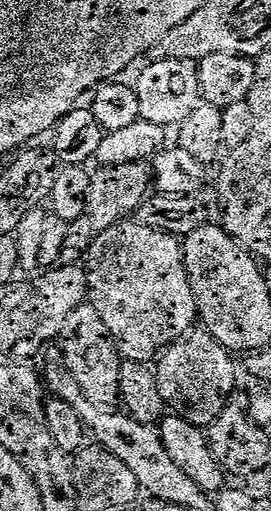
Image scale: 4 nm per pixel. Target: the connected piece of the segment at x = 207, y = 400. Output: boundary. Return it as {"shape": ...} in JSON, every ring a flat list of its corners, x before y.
{"shape":[[191,331,170,345,157,361,160,398,164,398,167,409,173,415,199,426,213,424,236,392,234,360,232,353,223,344,213,340,209,332]]}

